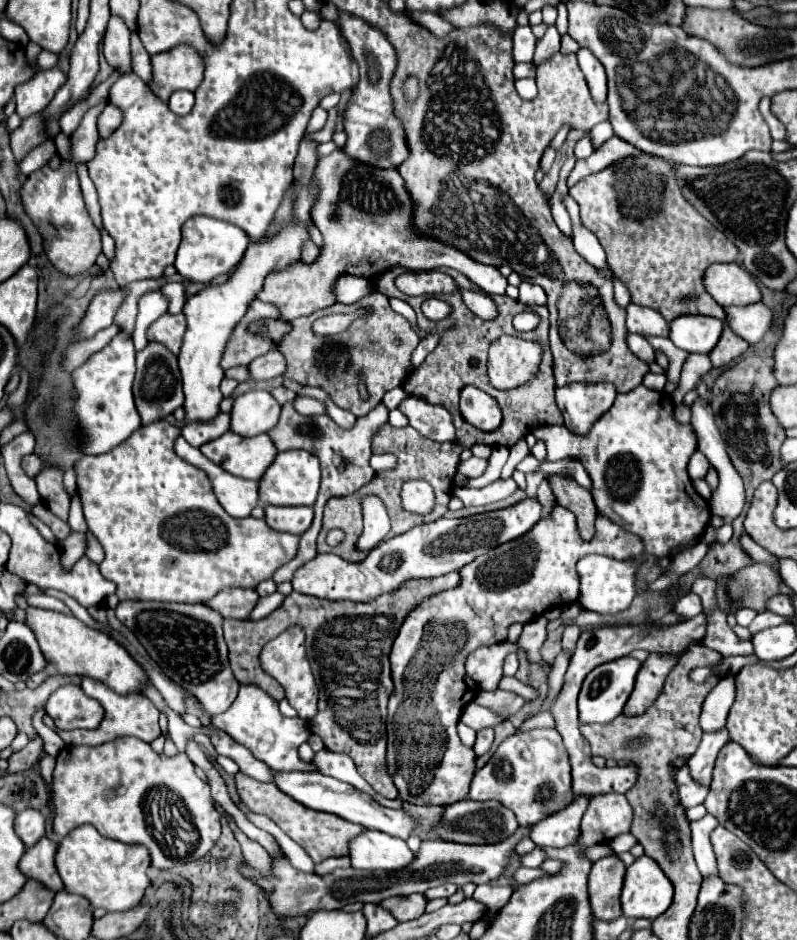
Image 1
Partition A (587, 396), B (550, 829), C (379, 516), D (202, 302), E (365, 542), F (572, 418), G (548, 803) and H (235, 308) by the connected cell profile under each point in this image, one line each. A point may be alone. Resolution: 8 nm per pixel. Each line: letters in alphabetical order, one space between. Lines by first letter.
A F
B
C E
D H
G

